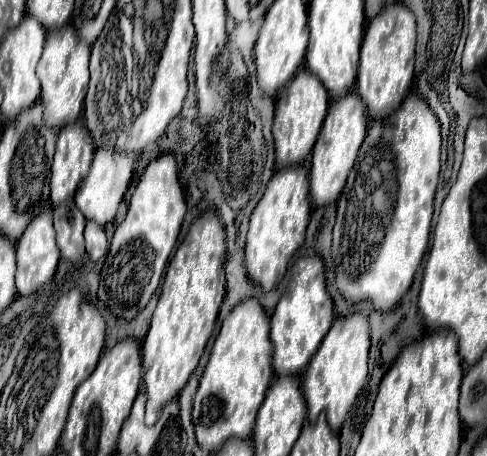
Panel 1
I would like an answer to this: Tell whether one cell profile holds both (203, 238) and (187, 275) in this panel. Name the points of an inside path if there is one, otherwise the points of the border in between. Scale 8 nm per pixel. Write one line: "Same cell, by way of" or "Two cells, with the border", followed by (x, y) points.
Same cell, by way of (189, 257), (187, 267)

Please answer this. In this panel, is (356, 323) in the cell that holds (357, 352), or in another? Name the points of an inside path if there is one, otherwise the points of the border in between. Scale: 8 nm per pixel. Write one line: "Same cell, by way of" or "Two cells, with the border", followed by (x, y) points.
Same cell, by way of (356, 338)

